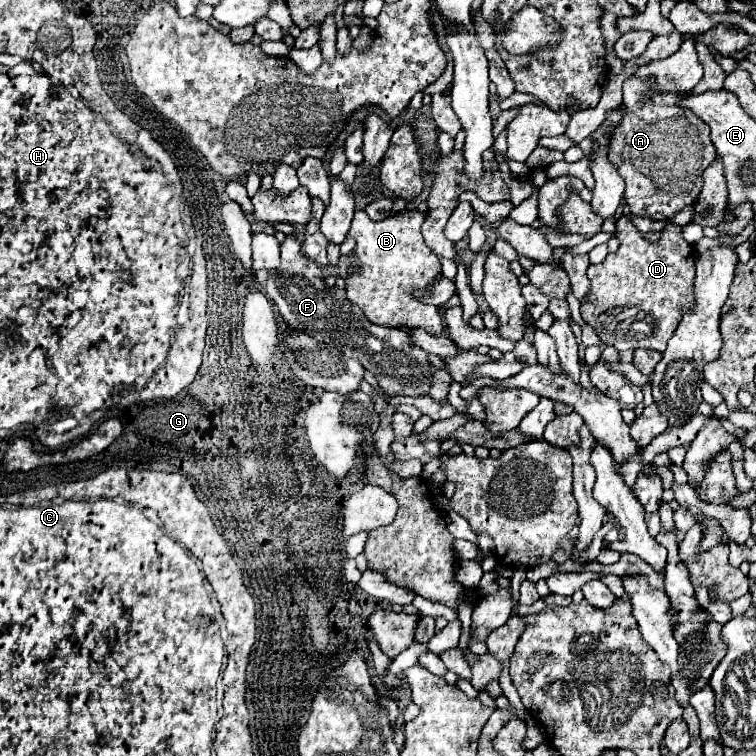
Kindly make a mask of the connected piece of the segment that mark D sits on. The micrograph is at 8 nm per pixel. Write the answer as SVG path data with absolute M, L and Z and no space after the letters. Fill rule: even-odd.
M626 216L616 221L616 230L621 247L609 253L603 263L589 265L591 291L587 303L581 305L583 321L593 327L605 345L613 345L617 351L639 347L665 351L683 313L695 305L695 297L691 297L695 251L681 237L677 225L667 225L665 237L655 243L647 243Z

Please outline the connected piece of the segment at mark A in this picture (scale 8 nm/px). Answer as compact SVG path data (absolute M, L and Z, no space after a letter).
M637 75L623 83L623 105L625 119L615 129L615 139L611 141L611 161L627 183L625 199L633 215L649 217L653 221L663 221L679 213L683 207L693 205L703 187L703 171L715 159L715 145L709 139L707 123L695 117L689 109L679 107L679 97L675 93L661 93L641 81Z

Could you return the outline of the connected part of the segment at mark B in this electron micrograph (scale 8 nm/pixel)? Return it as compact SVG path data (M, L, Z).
M355 211L349 237L357 241L357 247L349 255L353 273L345 279L347 299L359 305L359 309L371 323L387 327L421 327L431 335L441 335L445 327L439 309L433 305L425 305L411 295L417 289L427 291L435 277L441 273L439 257L423 241L423 221L425 213L419 211L405 211L383 221L371 221L365 211Z

